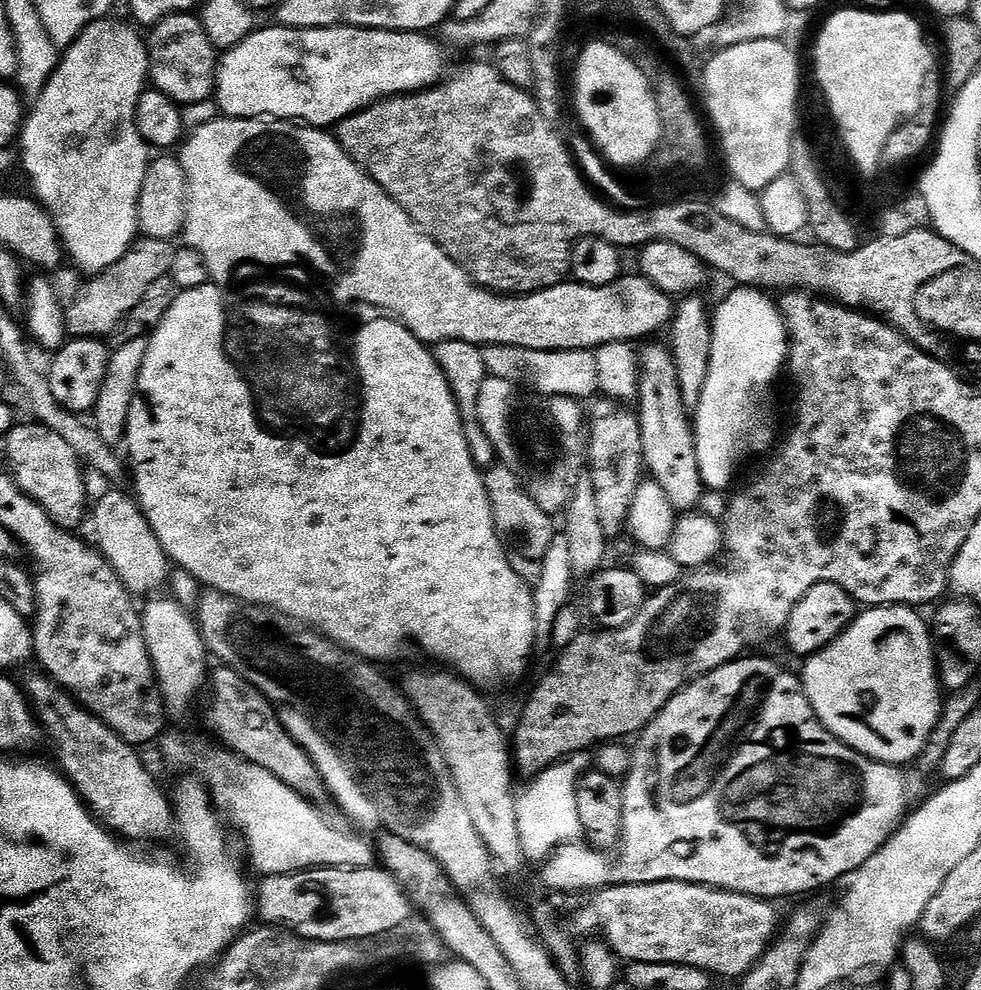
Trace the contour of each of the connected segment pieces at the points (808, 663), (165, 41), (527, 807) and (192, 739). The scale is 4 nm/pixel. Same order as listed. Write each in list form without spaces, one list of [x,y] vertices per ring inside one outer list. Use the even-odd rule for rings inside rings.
[[[872,606],[867,610],[861,611],[852,625],[842,633],[837,640],[832,641],[820,652],[807,657],[803,661],[804,672],[802,671],[802,683],[804,693],[807,694],[812,708],[816,712],[816,717],[821,720],[828,731],[835,734],[843,744],[848,744],[855,752],[860,752],[863,756],[869,756],[871,760],[881,760],[883,764],[894,764],[897,766],[911,765],[913,760],[919,756],[924,749],[925,742],[930,738],[934,726],[940,717],[942,707],[942,685],[936,670],[936,651],[932,649],[932,634],[929,625],[919,616],[917,609],[912,606]]]
[[[179,12],[173,16],[162,18],[151,25],[147,33],[148,71],[155,91],[166,94],[171,100],[183,106],[213,99],[216,90],[216,70],[218,67],[218,49],[212,45],[210,38],[206,38],[206,30],[200,25],[199,15]]]
[[[576,753],[533,777],[521,791],[517,791],[515,818],[518,822],[519,842],[525,859],[543,863],[562,845],[579,843],[584,837],[578,819],[577,786],[592,760],[587,753]]]
[[[161,732],[156,747],[164,760],[176,768],[185,768],[204,785],[217,813],[228,819],[244,835],[248,860],[261,877],[286,876],[308,868],[369,868],[376,862],[376,850],[350,834],[328,834],[332,824],[307,796],[286,786],[262,766],[241,760],[236,753],[215,743],[207,744],[188,732]],[[256,808],[260,816],[256,816]],[[225,816],[225,818],[224,818]],[[268,844],[268,845],[267,845]]]

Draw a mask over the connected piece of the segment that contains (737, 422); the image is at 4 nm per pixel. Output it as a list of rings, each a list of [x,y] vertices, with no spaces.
[[[747,286],[733,287],[733,292],[717,306],[716,312],[711,317],[712,321],[712,349],[710,350],[710,370],[706,374],[706,386],[702,386],[702,398],[694,406],[694,431],[696,434],[696,454],[698,456],[698,470],[702,474],[702,482],[705,489],[708,490],[728,490],[732,484],[732,479],[736,476],[740,464],[747,462],[751,456],[756,456],[759,452],[764,452],[777,439],[776,428],[772,425],[772,408],[768,405],[768,399],[772,396],[772,387],[776,384],[780,372],[785,371],[788,363],[788,325],[784,322],[784,313],[780,311],[777,301],[771,300],[771,295],[765,294],[759,288],[750,288]]]

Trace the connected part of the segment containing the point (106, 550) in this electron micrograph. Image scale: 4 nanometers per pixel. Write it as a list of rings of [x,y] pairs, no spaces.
[[[108,492],[93,508],[91,505],[92,536],[96,539],[95,547],[100,555],[110,562],[126,590],[133,597],[148,598],[167,585],[170,561],[139,503],[129,493],[128,496],[124,492]]]

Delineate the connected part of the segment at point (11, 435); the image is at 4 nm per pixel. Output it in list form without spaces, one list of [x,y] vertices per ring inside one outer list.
[[[31,422],[21,423],[10,427],[3,441],[4,448],[8,451],[7,471],[31,500],[46,509],[48,517],[57,526],[69,530],[79,529],[79,524],[86,520],[81,460],[69,443],[46,426]]]

